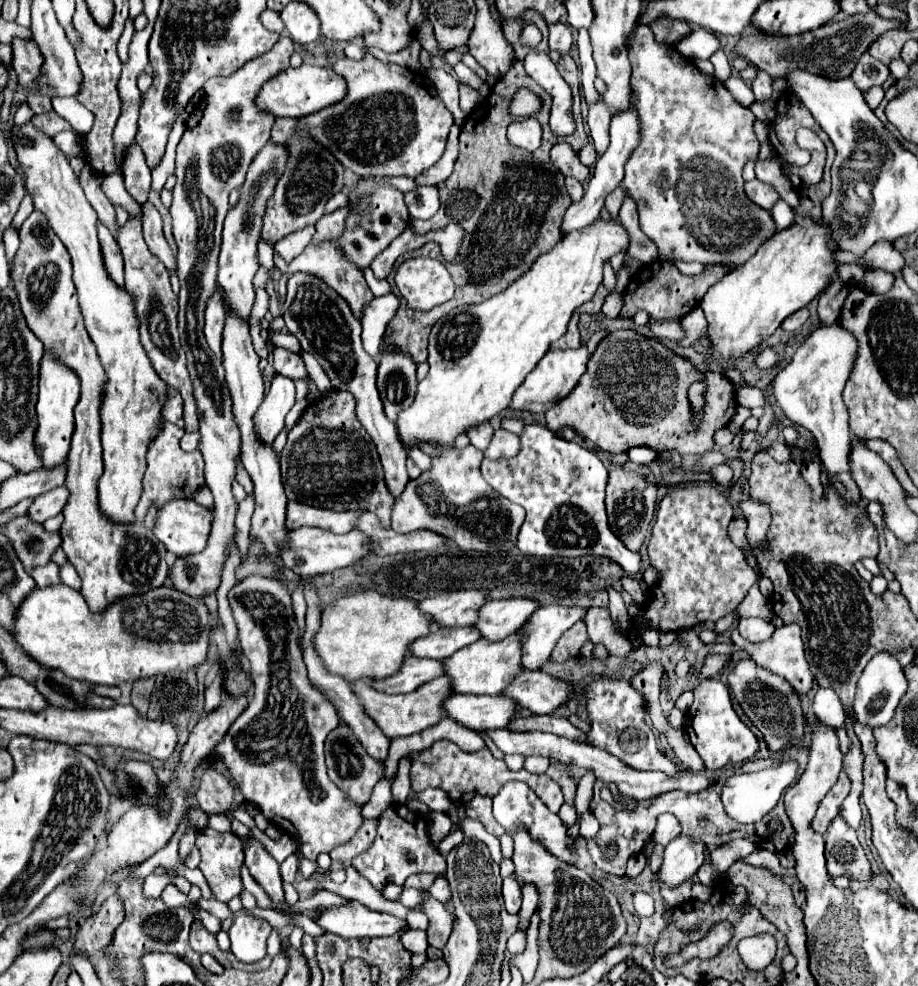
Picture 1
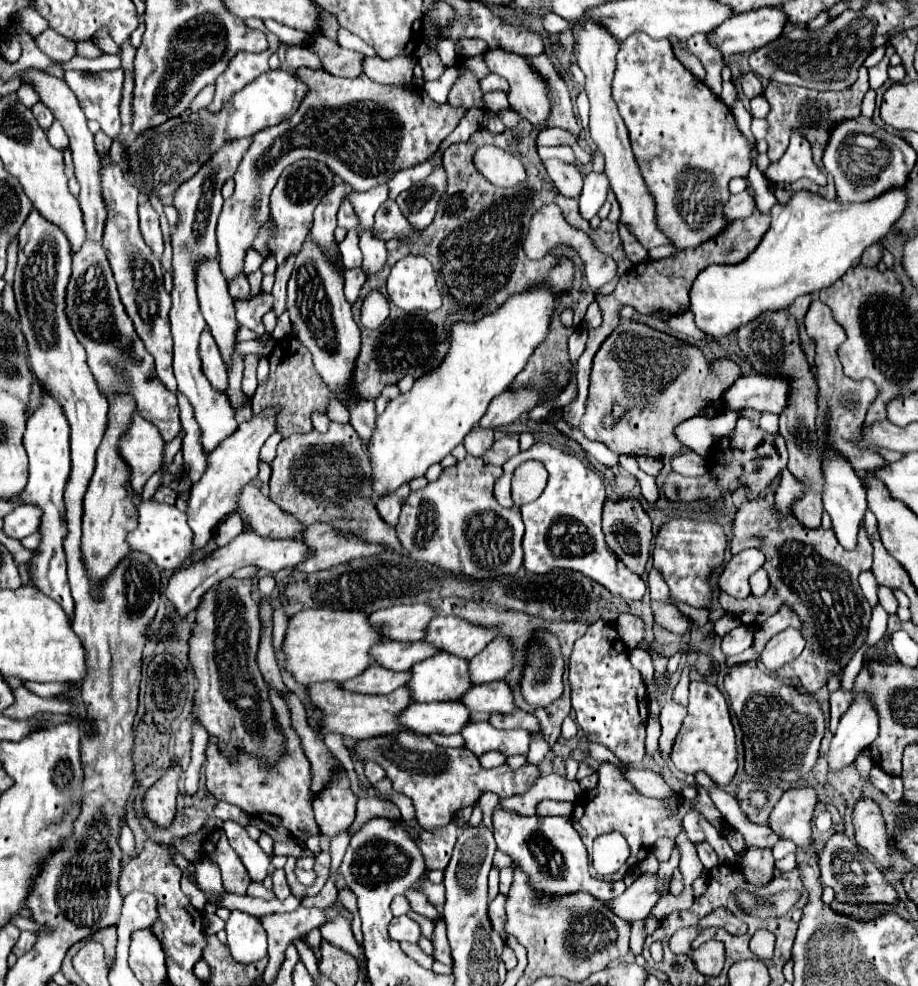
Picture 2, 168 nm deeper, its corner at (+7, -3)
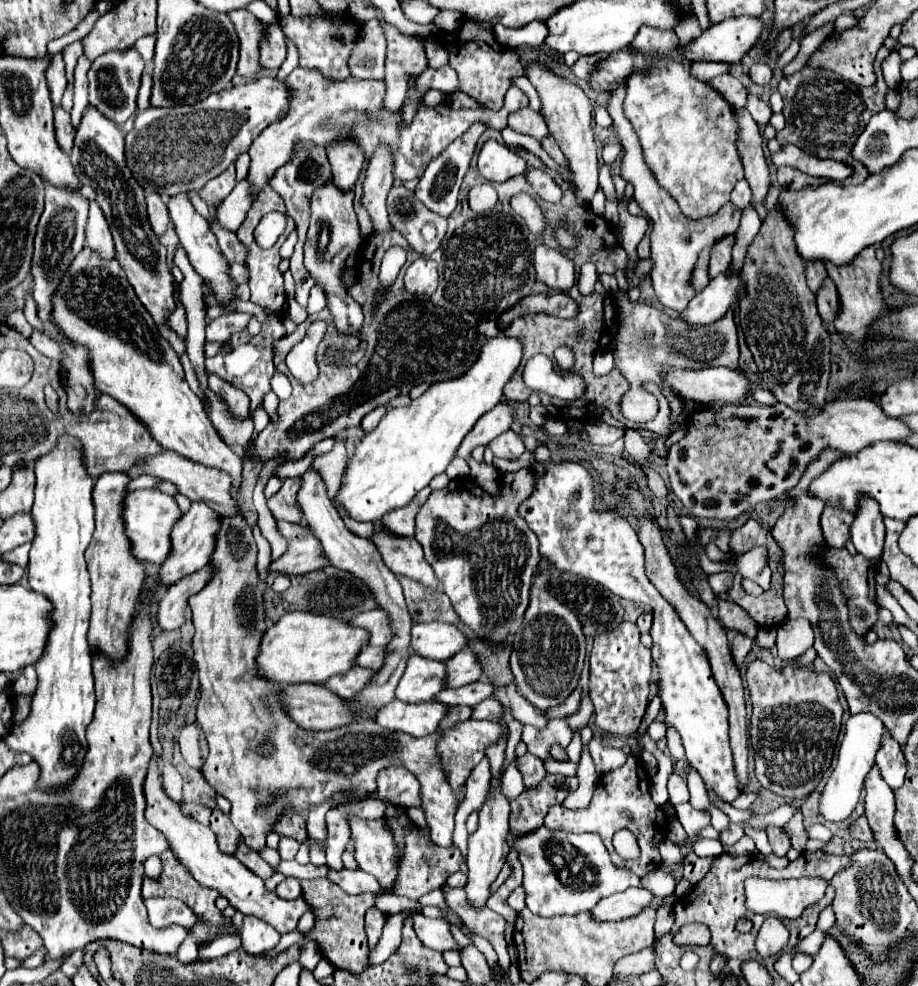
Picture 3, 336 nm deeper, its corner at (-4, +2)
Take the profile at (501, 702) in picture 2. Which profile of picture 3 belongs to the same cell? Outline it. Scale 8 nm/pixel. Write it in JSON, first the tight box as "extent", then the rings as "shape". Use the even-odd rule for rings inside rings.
{"extent":[435,680,495,708],"shape":[[[479,680],[467,686],[459,686],[459,688],[445,688],[435,696],[435,700],[447,706],[471,706],[473,708],[485,698],[493,698],[493,694],[495,694],[495,684]]]}

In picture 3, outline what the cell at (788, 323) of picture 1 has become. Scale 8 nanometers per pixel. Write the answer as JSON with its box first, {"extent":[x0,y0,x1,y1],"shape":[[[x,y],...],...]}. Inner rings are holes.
{"extent":[807,262,827,294],"shape":[[[809,262],[807,264],[807,286],[811,288],[813,294],[819,292],[819,286],[827,280],[827,268],[823,262]]]}

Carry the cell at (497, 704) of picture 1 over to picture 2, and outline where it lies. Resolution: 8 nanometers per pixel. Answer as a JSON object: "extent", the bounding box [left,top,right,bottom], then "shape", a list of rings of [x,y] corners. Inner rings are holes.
{"extent":[398,703,470,735],"shape":[[[410,703],[398,717],[398,723],[406,731],[418,735],[452,735],[462,731],[468,723],[470,711],[456,703]]]}

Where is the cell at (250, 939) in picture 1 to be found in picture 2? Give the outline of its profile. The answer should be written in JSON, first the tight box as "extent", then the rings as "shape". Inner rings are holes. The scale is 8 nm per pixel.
{"extent":[226,911,266,963],"shape":[[[232,911],[226,921],[228,949],[238,963],[254,963],[266,957],[266,931],[258,919],[244,911]]]}

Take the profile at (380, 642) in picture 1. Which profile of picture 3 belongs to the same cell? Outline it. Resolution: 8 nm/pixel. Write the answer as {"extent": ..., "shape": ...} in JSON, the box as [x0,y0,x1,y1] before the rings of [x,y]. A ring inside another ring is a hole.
{"extent":[257,612,367,686],"shape":[[[289,612],[263,636],[261,654],[257,658],[259,674],[283,686],[299,682],[323,684],[327,678],[351,670],[355,666],[355,654],[359,654],[363,646],[367,646],[367,630],[359,630],[351,626],[351,622],[327,614]]]}

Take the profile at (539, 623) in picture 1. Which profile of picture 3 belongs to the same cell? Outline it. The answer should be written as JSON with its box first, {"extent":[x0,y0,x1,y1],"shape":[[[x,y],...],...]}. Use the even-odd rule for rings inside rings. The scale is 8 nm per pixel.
{"extent":[445,650,483,686],"shape":[[[461,650],[453,658],[445,660],[447,664],[447,686],[451,684],[469,684],[477,682],[483,676],[483,666],[473,650]]]}

